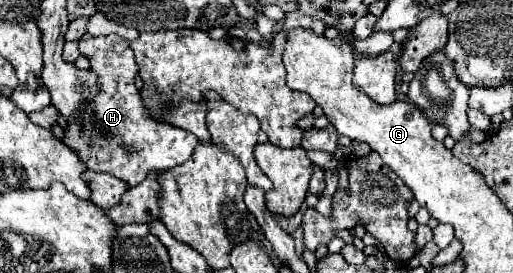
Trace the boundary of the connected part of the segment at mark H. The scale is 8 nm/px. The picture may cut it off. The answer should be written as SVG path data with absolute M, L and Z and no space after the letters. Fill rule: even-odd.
M83 35L77 43L81 53L91 59L91 69L97 73L101 93L95 95L95 99L83 109L85 119L81 113L79 121L67 121L63 143L77 151L77 155L87 163L89 169L107 171L127 181L131 187L139 185L151 169L167 171L185 163L193 155L199 141L195 135L183 129L175 129L173 125L159 125L157 121L151 121L151 117L147 117L143 101L139 97L139 89L133 85L139 69L133 59L129 41L119 35L97 39ZM123 147L135 147L137 153L129 155Z

